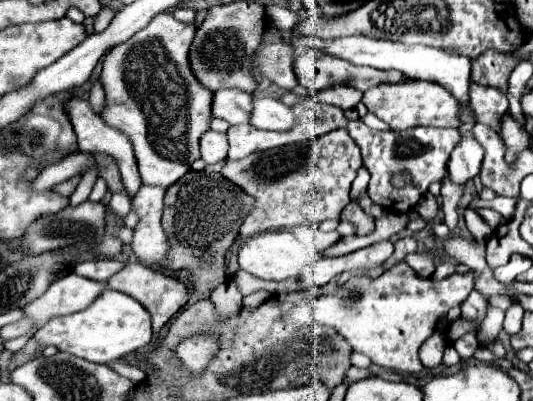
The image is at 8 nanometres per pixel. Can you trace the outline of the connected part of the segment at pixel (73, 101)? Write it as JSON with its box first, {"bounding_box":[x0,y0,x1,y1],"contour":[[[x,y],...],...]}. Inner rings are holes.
{"bounding_box":[62,96,142,200],"contour":[[[70,96],[68,100],[62,102],[62,108],[70,116],[70,122],[74,126],[74,132],[76,132],[76,138],[78,138],[78,150],[88,152],[88,154],[92,154],[92,152],[106,152],[106,154],[114,156],[118,160],[118,166],[120,166],[120,172],[122,172],[124,188],[126,188],[128,196],[134,200],[136,192],[142,186],[142,180],[140,180],[140,172],[138,172],[138,164],[136,164],[136,154],[134,154],[132,142],[128,142],[128,136],[124,136],[120,130],[104,124],[104,120],[92,110],[88,100],[82,100],[78,96]]]}

